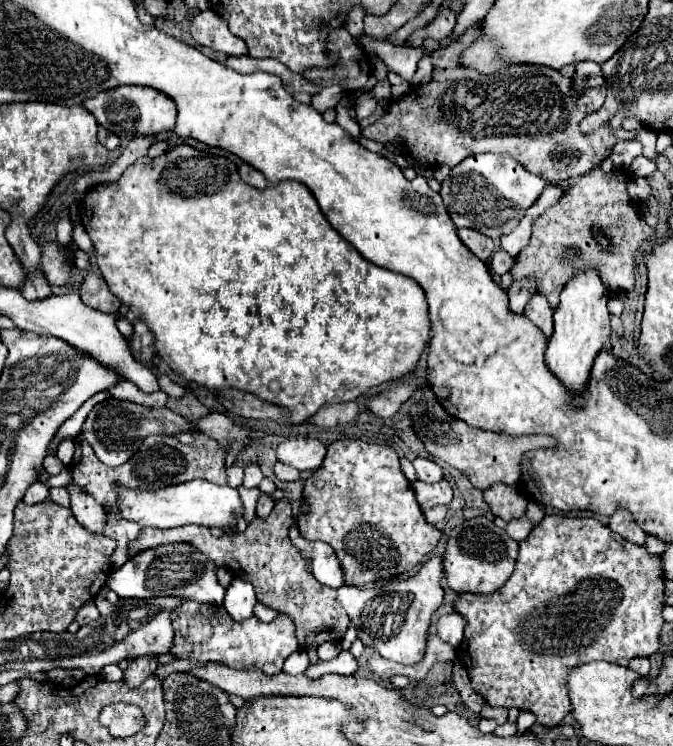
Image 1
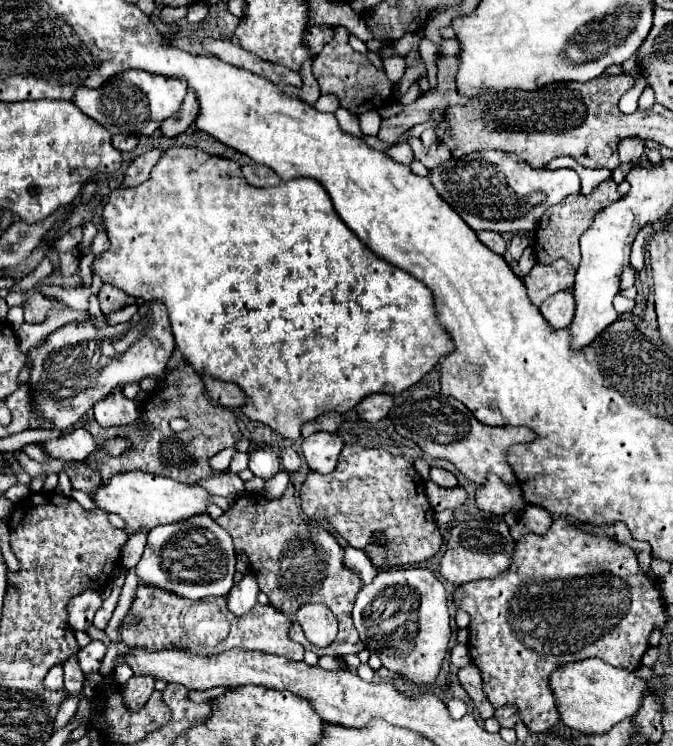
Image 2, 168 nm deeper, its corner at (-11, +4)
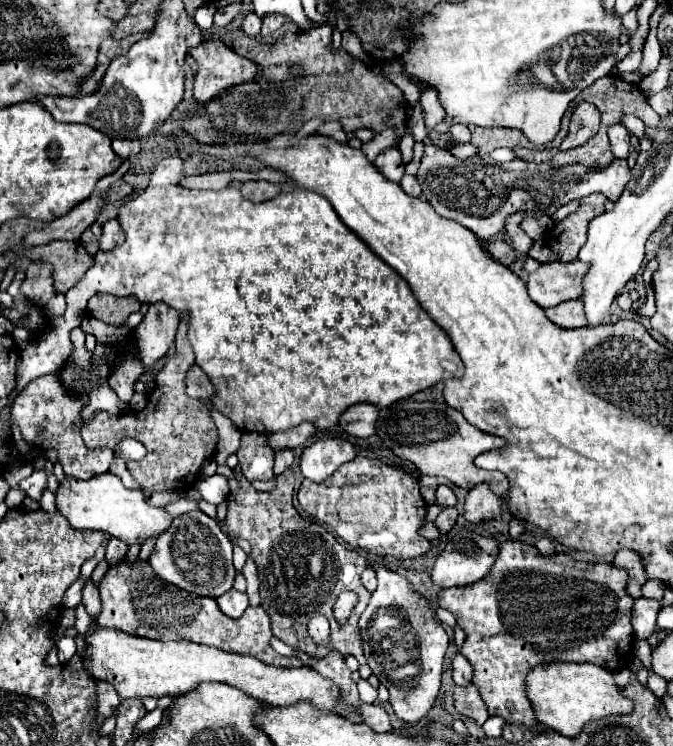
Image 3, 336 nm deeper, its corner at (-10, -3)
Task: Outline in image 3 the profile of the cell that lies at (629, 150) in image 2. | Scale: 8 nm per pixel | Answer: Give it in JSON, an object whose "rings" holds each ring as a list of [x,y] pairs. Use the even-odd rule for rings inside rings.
{"rings":[[[614,125],[614,129],[608,131],[612,153],[618,159],[628,159],[630,155],[630,133],[624,125]]]}

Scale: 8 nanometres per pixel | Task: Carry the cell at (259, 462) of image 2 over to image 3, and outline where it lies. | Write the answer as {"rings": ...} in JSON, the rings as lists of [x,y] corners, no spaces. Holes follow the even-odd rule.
{"rings":[[[244,433],[240,451],[236,453],[242,475],[252,481],[270,481],[274,477],[274,449],[268,445],[268,437],[262,433]]]}

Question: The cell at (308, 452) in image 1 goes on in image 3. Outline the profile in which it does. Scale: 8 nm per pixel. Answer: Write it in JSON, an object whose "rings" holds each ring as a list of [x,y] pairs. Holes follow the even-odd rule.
{"rings":[[[320,439],[304,449],[300,469],[306,479],[320,483],[322,479],[328,479],[340,465],[344,465],[346,461],[352,461],[354,457],[356,457],[356,451],[350,441]]]}

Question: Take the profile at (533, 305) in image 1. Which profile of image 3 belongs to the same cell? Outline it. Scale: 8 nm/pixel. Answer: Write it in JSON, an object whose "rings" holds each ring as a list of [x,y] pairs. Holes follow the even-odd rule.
{"rings":[[[576,299],[576,301],[564,301],[556,307],[550,307],[546,309],[546,317],[562,327],[562,329],[578,329],[578,327],[584,327],[586,325],[586,317],[584,317],[584,311],[582,311],[582,301]]]}

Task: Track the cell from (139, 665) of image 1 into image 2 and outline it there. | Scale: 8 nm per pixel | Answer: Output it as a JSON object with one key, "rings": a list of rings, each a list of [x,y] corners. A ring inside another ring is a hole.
{"rings":[[[133,676],[125,686],[121,686],[125,708],[135,712],[141,706],[145,706],[153,692],[153,684],[155,684],[155,680],[149,676]]]}

